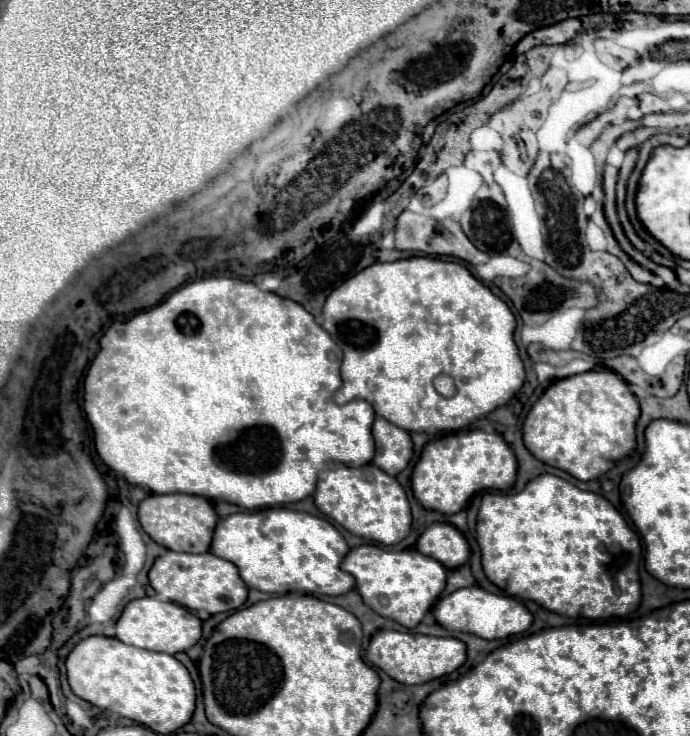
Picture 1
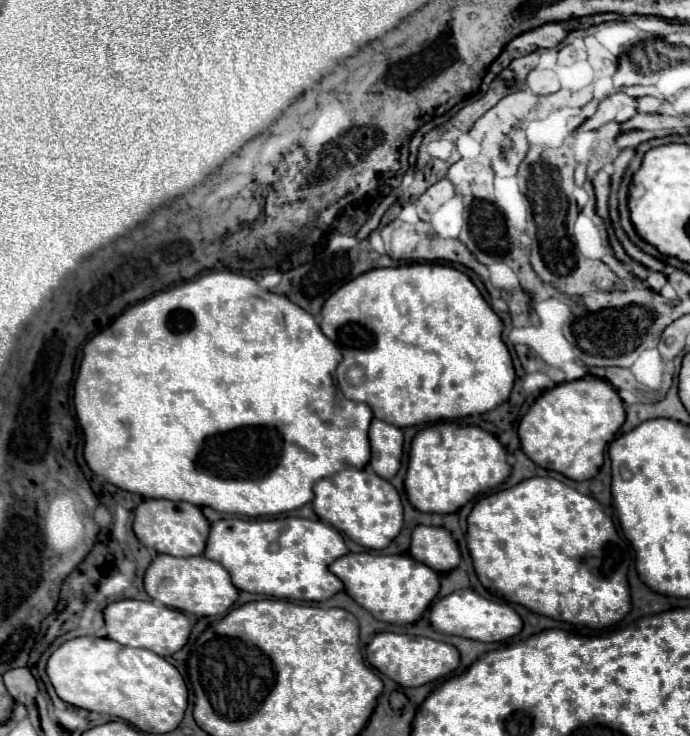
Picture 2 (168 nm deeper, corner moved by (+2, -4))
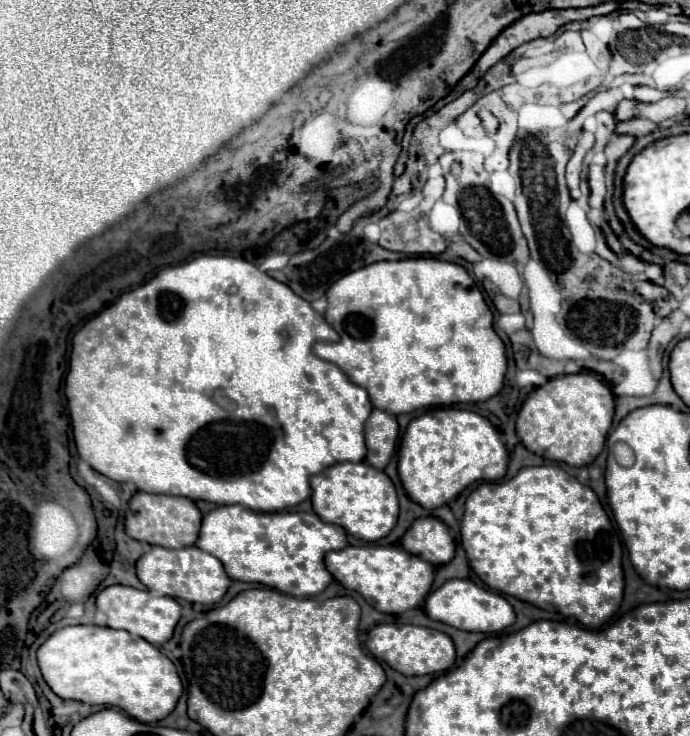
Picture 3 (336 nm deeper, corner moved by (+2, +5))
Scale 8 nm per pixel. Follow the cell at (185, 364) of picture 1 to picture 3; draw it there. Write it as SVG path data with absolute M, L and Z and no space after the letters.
M198 256L186 264L168 266L150 282L122 293L74 334L70 372L66 376L66 398L78 454L96 472L116 482L134 482L138 490L150 494L174 494L214 504L240 504L254 512L276 512L296 506L312 494L310 476L338 462L362 462L366 456L364 422L372 412L366 390L352 384L336 364L330 364L312 352L316 342L338 342L338 338L336 330L322 318L322 314L314 312L304 298L296 296L286 284L270 278L242 258Z

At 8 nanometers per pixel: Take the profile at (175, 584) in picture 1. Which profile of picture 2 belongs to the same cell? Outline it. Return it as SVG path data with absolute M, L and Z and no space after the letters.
M158 555L144 573L146 593L166 607L174 607L194 615L224 615L238 599L238 589L232 585L228 571L206 557L172 557Z

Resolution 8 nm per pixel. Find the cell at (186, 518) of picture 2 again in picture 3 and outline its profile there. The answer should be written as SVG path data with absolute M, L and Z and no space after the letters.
M136 492L126 512L126 534L128 536L140 542L148 542L152 546L164 546L164 548L192 546L200 532L200 524L202 524L202 512L192 500L184 496Z

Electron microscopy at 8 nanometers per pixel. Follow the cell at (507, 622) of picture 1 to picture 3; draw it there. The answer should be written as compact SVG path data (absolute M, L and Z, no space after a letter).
M448 580L438 590L430 592L424 604L426 614L432 620L450 624L460 630L468 632L500 632L514 624L516 614L514 608L508 604L506 598L502 598L496 592L488 592L480 586L476 586L472 580Z

